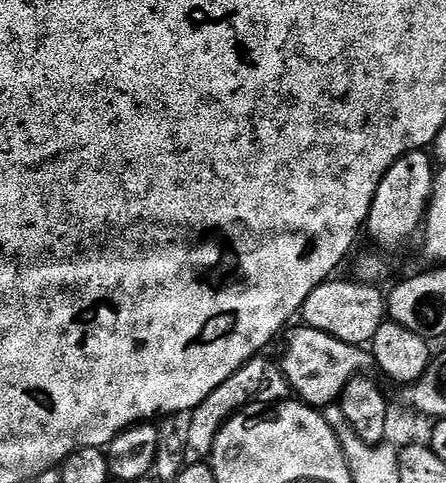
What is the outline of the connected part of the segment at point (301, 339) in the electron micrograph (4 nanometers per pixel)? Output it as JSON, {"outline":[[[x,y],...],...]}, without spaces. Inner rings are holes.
{"outline":[[[304,324],[298,326],[298,330],[288,331],[290,334],[285,342],[285,351],[279,357],[279,365],[287,376],[290,391],[307,406],[324,408],[334,405],[340,399],[343,388],[347,388],[353,378],[368,371],[365,369],[371,366],[370,351]]]}

